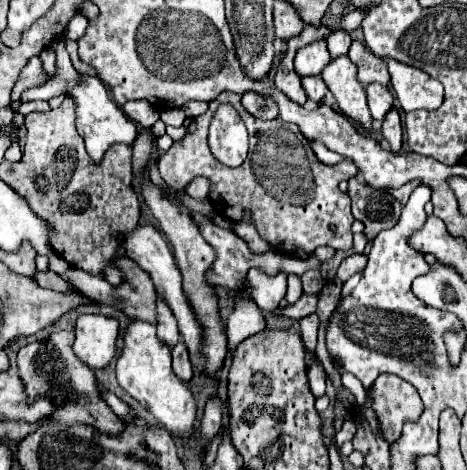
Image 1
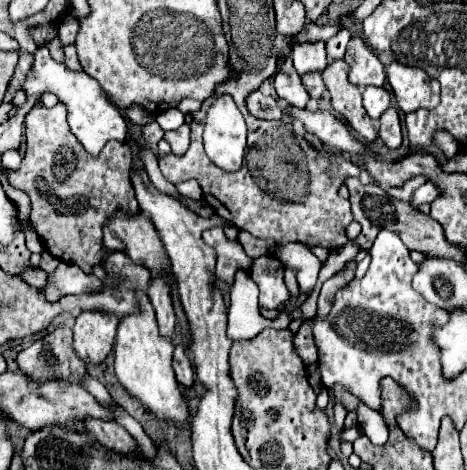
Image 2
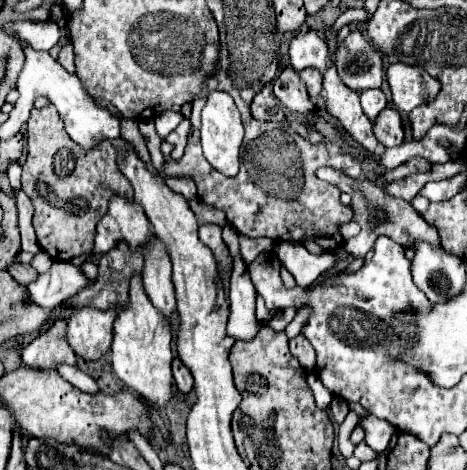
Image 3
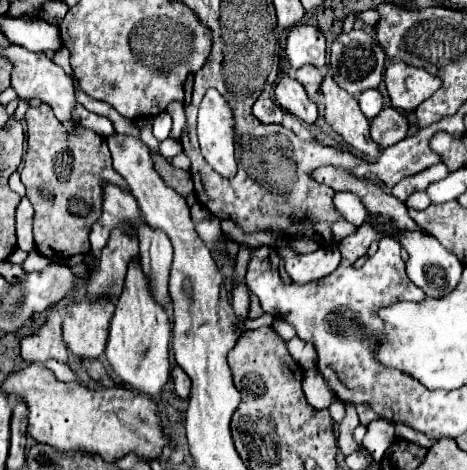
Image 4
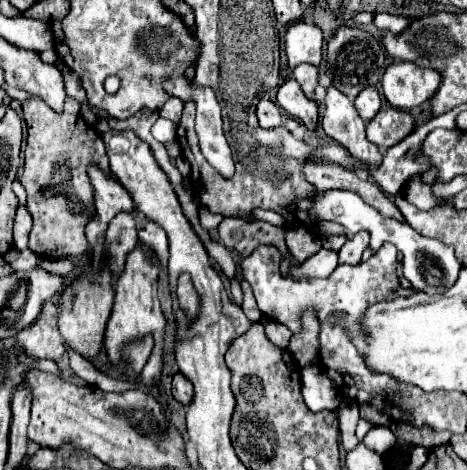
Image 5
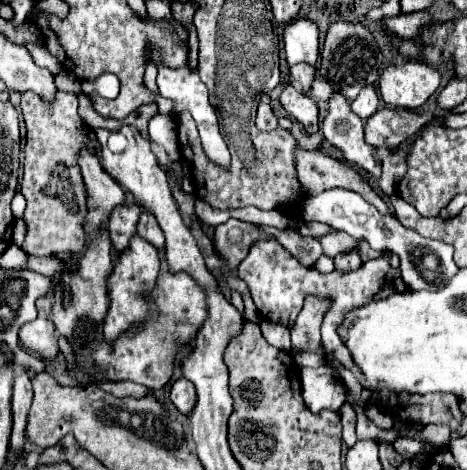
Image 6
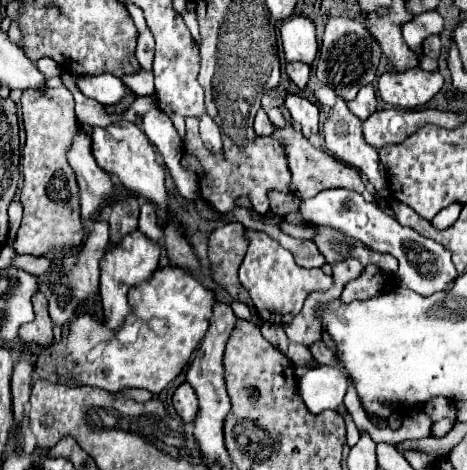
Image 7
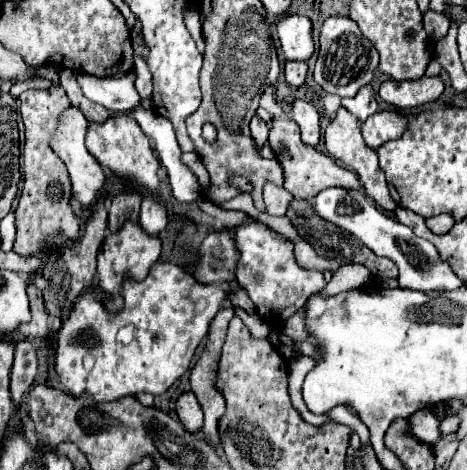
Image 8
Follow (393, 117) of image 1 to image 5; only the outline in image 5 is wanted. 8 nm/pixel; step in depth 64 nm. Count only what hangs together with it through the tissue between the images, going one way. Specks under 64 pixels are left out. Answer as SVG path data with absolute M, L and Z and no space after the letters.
M382 108L368 124L366 124L366 138L376 144L378 148L390 148L404 140L416 122L410 112L396 110L396 108Z

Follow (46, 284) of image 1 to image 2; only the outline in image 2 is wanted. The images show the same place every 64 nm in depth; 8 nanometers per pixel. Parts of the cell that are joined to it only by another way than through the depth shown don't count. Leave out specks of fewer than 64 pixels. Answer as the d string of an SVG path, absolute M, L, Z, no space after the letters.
M26 268L24 272L20 272L20 278L22 280L26 280L30 286L34 286L34 288L40 288L40 284L44 284L44 280L46 280L46 272L42 272L40 268Z

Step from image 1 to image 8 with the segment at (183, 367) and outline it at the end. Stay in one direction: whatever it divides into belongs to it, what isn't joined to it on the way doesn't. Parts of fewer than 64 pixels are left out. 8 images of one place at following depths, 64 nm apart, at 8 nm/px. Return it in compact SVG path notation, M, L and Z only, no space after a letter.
M186 392L180 396L180 400L176 402L176 414L188 432L196 434L202 430L204 414L202 414L202 408L200 408L194 392Z

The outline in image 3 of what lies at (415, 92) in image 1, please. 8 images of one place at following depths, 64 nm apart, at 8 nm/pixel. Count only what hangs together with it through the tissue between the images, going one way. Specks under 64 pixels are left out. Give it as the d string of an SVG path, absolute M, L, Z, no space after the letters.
M402 62L388 66L386 80L392 90L392 102L402 112L412 112L416 106L434 100L440 90L440 80L432 78L424 68Z

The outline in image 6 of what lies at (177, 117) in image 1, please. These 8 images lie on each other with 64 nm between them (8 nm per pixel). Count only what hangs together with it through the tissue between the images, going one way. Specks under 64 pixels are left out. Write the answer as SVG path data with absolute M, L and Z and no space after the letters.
M160 112L156 116L152 116L150 122L148 122L148 136L150 136L150 142L156 142L156 144L164 146L170 162L180 160L180 154L178 154L178 126L176 126L176 120L172 116L164 116Z

